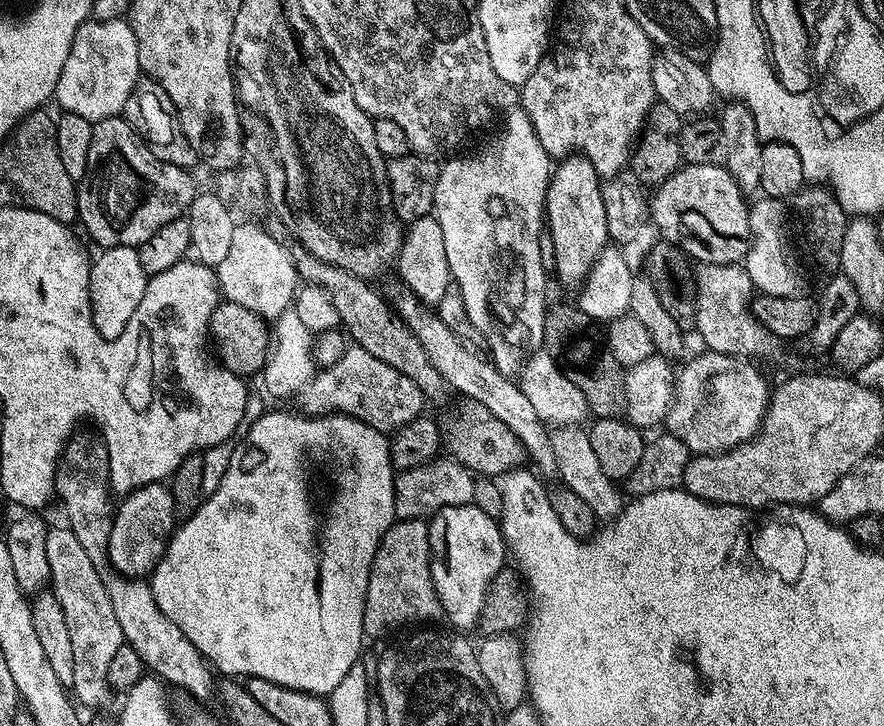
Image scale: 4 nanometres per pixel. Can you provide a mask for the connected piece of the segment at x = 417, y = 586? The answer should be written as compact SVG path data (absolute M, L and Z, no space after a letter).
M396 520L376 548L366 590L364 635L368 638L384 636L399 624L408 624L411 620L432 620L440 615L440 599L432 581L427 523L424 520Z

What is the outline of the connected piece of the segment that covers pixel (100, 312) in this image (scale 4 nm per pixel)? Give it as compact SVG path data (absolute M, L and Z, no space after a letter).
M114 246L97 251L97 253L91 261L92 269L88 283L94 326L102 338L118 340L129 331L128 320L134 319L135 316L137 319L150 277L146 270L142 270L140 254L136 248Z

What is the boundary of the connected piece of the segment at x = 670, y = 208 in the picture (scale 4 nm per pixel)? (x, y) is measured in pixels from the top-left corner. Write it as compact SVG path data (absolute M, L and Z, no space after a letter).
M684 164L666 183L659 185L660 192L650 200L651 223L661 232L669 244L681 248L685 256L700 264L739 264L745 259L748 244L751 242L749 201L745 193L734 182L727 168L711 164Z

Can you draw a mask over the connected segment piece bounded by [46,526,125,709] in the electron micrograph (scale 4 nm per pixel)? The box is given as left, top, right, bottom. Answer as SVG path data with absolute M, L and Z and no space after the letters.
M48 528L46 534L46 559L49 563L50 591L55 596L62 614L66 614L66 630L70 630L70 647L74 649L74 682L71 695L81 709L104 708L111 702L114 689L108 683L110 662L124 642L122 626L114 618L114 606L106 594L105 577L90 562L82 542L74 538L71 528Z

